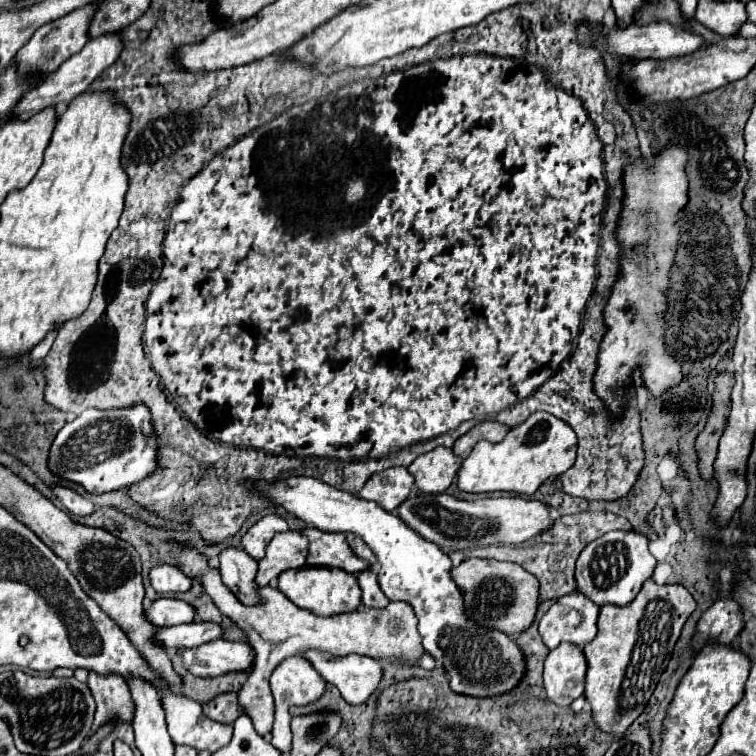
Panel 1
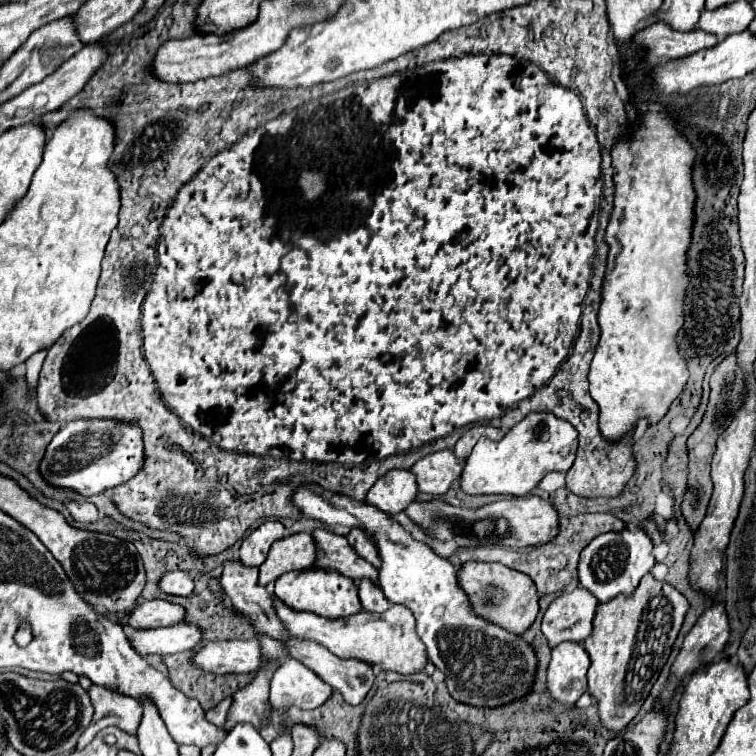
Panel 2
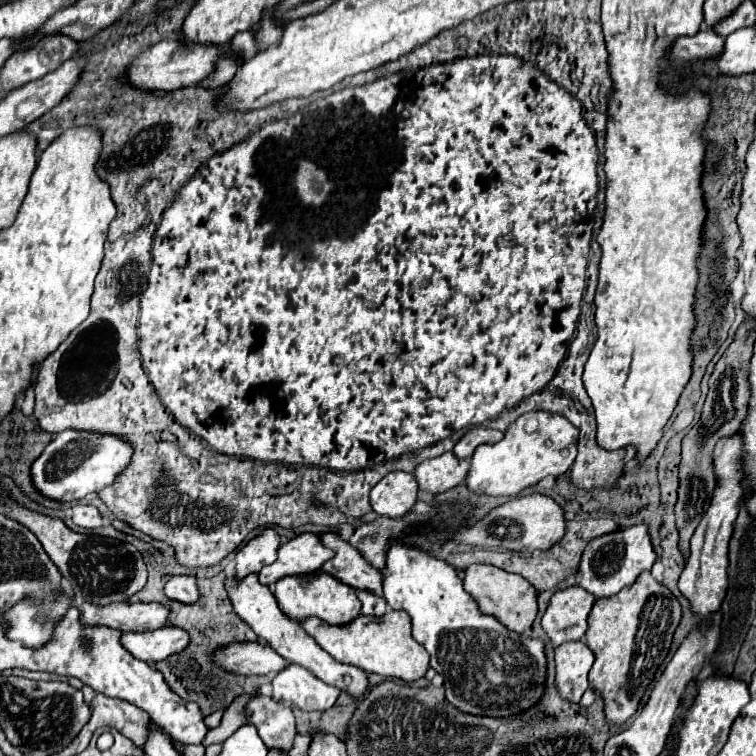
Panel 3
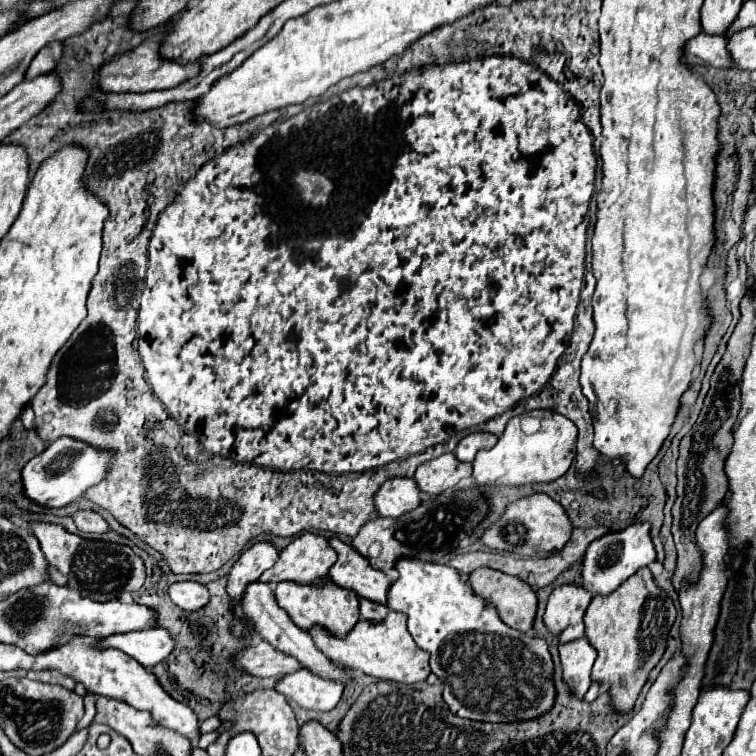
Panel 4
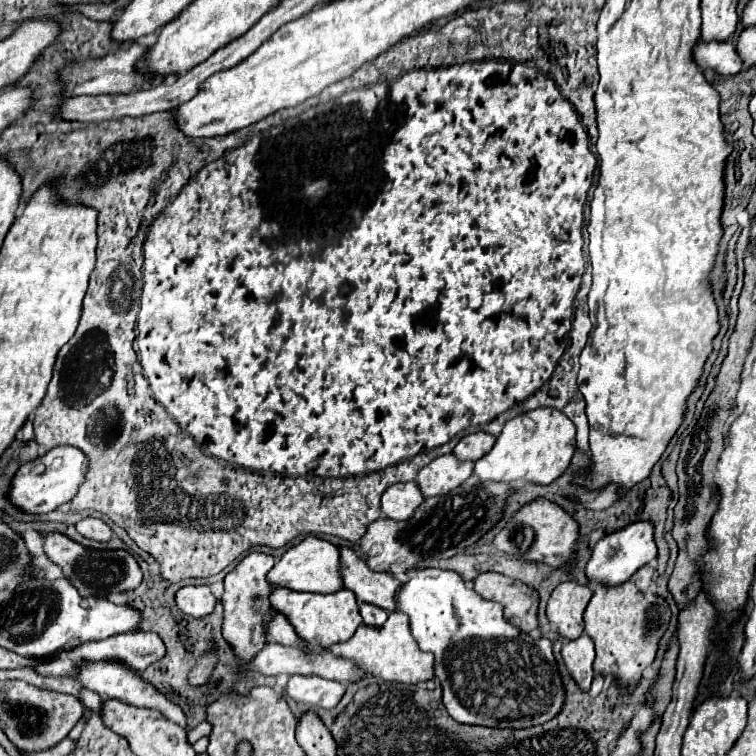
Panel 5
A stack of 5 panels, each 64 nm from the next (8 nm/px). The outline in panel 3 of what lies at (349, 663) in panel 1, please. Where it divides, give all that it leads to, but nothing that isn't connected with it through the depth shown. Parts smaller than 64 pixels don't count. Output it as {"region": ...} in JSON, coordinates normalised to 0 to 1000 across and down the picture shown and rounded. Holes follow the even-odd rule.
{"region":[[[328,759],[323,767],[312,767],[310,762],[302,762],[302,788],[307,794],[307,802],[312,807],[312,812],[317,812],[328,828],[333,828],[333,833],[339,836],[341,844],[352,847],[370,868],[376,868],[381,876],[397,878],[402,884],[407,884],[410,889],[415,889],[423,899],[429,899],[431,905],[447,907],[452,915],[458,915],[466,923],[479,923],[481,915],[487,913],[487,889],[481,889],[479,884],[471,884],[466,878],[450,878],[447,873],[439,873],[439,868],[434,868],[434,862],[429,862],[429,857],[423,857],[418,852],[418,847],[413,847],[394,825],[389,825],[365,799],[362,786],[354,780],[354,775],[347,775],[341,770],[341,759]]]}

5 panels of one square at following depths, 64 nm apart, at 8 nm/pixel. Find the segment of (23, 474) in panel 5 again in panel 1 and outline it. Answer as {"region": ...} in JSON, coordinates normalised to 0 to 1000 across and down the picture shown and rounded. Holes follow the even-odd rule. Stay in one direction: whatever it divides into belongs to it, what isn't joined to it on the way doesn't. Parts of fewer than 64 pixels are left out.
{"region":[[[175,534],[175,540],[148,540],[130,542],[116,540],[74,574],[66,593],[63,616],[79,632],[108,640],[116,651],[138,653],[146,648],[159,648],[175,643],[198,624],[206,624],[209,593],[196,593],[196,585],[206,582],[206,574],[190,574],[190,558],[201,558],[201,548],[190,534]]]}

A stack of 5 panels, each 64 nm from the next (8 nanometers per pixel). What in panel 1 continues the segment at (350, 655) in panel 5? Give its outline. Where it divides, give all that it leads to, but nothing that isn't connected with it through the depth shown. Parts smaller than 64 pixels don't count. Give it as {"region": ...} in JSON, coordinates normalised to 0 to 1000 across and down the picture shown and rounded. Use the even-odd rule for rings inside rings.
{"region":[[[222,714],[220,720],[225,725],[225,735],[235,743],[235,751],[246,762],[259,765],[267,772],[270,783],[275,783],[288,807],[296,810],[296,815],[302,815],[320,836],[325,836],[328,849],[339,862],[336,886],[325,899],[325,905],[320,907],[320,913],[315,915],[315,926],[317,934],[323,937],[323,944],[333,950],[336,963],[344,974],[360,968],[362,926],[357,918],[354,897],[365,884],[365,878],[370,878],[376,870],[402,865],[407,860],[423,860],[423,862],[437,862],[442,868],[479,865],[489,870],[511,870],[511,873],[524,870],[532,876],[550,878],[556,865],[561,862],[556,839],[550,833],[550,812],[545,810],[542,799],[516,796],[511,804],[479,804],[460,812],[442,812],[429,817],[394,804],[370,780],[352,775],[341,778],[344,799],[325,802],[317,799],[317,794],[312,794],[312,788],[302,775],[296,775],[291,757],[283,749],[278,749],[275,738],[262,725],[257,725],[249,717],[230,717],[230,714]]]}

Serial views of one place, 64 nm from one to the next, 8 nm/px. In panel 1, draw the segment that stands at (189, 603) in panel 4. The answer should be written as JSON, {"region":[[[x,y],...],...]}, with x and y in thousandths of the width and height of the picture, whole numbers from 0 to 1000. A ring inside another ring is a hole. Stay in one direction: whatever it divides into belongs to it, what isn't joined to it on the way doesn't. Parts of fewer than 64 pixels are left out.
{"region":[[[209,746],[198,754],[198,772],[206,783],[222,786],[222,783],[246,783],[254,775],[254,767],[233,749],[225,746]]]}

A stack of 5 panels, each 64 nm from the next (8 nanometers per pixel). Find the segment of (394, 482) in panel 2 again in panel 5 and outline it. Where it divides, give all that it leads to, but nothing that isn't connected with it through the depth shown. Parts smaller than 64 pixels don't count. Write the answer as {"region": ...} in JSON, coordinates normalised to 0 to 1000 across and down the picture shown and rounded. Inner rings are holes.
{"region":[[[529,638],[508,648],[503,669],[511,685],[540,688],[558,664],[561,664],[561,656],[548,638]]]}

